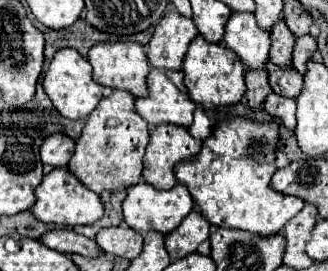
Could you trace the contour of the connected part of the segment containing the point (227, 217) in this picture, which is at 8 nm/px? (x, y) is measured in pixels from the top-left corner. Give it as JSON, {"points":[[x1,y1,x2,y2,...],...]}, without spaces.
{"points":[[221,117,213,135,203,141,201,153,191,163,177,165,177,181,189,189,193,203,209,225,271,237,281,233,283,223,305,205,301,199,279,195,269,187,275,173,273,163,279,143,277,129,275,123,261,125,247,119]]}

